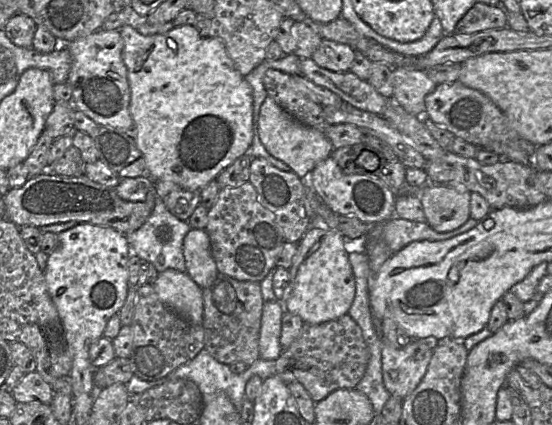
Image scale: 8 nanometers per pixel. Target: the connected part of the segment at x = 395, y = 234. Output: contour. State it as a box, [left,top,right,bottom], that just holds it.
[383,216,478,253]

